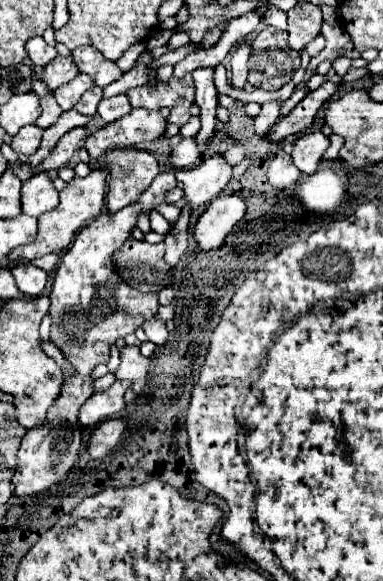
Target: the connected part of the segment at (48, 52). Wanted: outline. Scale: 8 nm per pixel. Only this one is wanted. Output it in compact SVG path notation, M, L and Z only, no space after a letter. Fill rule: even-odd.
M33 36L27 42L27 52L29 52L29 58L39 66L47 66L57 56L57 50L53 46L49 46L43 40L43 36Z

